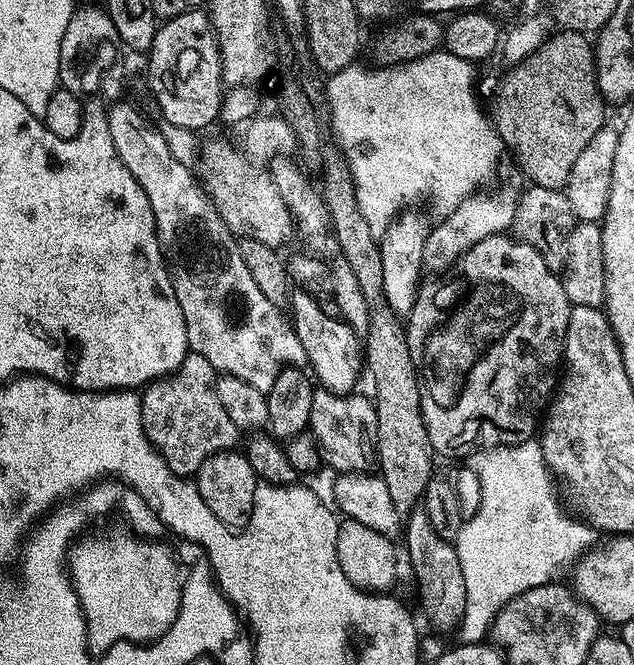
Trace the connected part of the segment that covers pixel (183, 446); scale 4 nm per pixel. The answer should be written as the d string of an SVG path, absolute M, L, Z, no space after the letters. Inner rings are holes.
M189 351L188 355L184 357L184 361L175 370L161 380L151 381L140 396L144 434L153 448L160 453L169 470L176 476L195 477L204 459L210 458L215 452L227 452L237 447L238 431L229 415L226 414L221 399L218 398L217 379L216 368L210 366L210 362L206 362L206 358L202 358L202 354Z

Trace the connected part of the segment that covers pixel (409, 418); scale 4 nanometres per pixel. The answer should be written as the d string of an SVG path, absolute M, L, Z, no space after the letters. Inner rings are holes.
M373 315L372 325L362 344L362 356L366 361L366 372L372 375L376 387L376 455L379 475L389 487L391 501L402 514L415 507L423 497L426 482L433 475L429 435L421 416L420 391L416 385L416 371L410 358L407 335L391 317Z

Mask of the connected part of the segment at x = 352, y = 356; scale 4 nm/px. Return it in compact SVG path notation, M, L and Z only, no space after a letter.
M296 290L291 293L292 312L290 311L290 323L294 331L298 334L298 342L302 342L302 347L306 350L308 368L311 375L317 380L320 379L325 389L329 392L348 394L362 376L362 358L360 355L359 341L340 319L339 315L327 312L323 308L321 301L311 293L303 290Z

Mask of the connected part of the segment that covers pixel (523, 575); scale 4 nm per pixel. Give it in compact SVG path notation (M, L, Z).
M535 439L523 440L520 444L486 448L477 451L473 456L476 457L472 460L472 468L476 471L477 482L480 483L480 505L477 506L476 513L474 513L473 516L471 513L471 515L465 519L464 523L461 524L460 533L456 535L454 541L456 553L458 554L458 562L462 562L462 579L466 581L466 604L464 606L464 613L454 629L454 635L457 636L455 639L461 644L481 643L481 641L491 633L492 624L496 620L496 615L503 610L506 606L506 602L510 602L518 594L522 594L534 586L542 586L543 584L555 581L557 577L559 577L556 575L558 575L567 564L568 567L575 565L576 561L581 559L581 557L597 543L596 535L598 535L597 529L594 528L592 524L585 522L583 519L580 519L581 521L575 520L574 517L567 516L567 514L564 513L564 508L560 505L559 498L556 497L557 481L554 479L554 473L544 461L544 455L542 454L540 445Z

